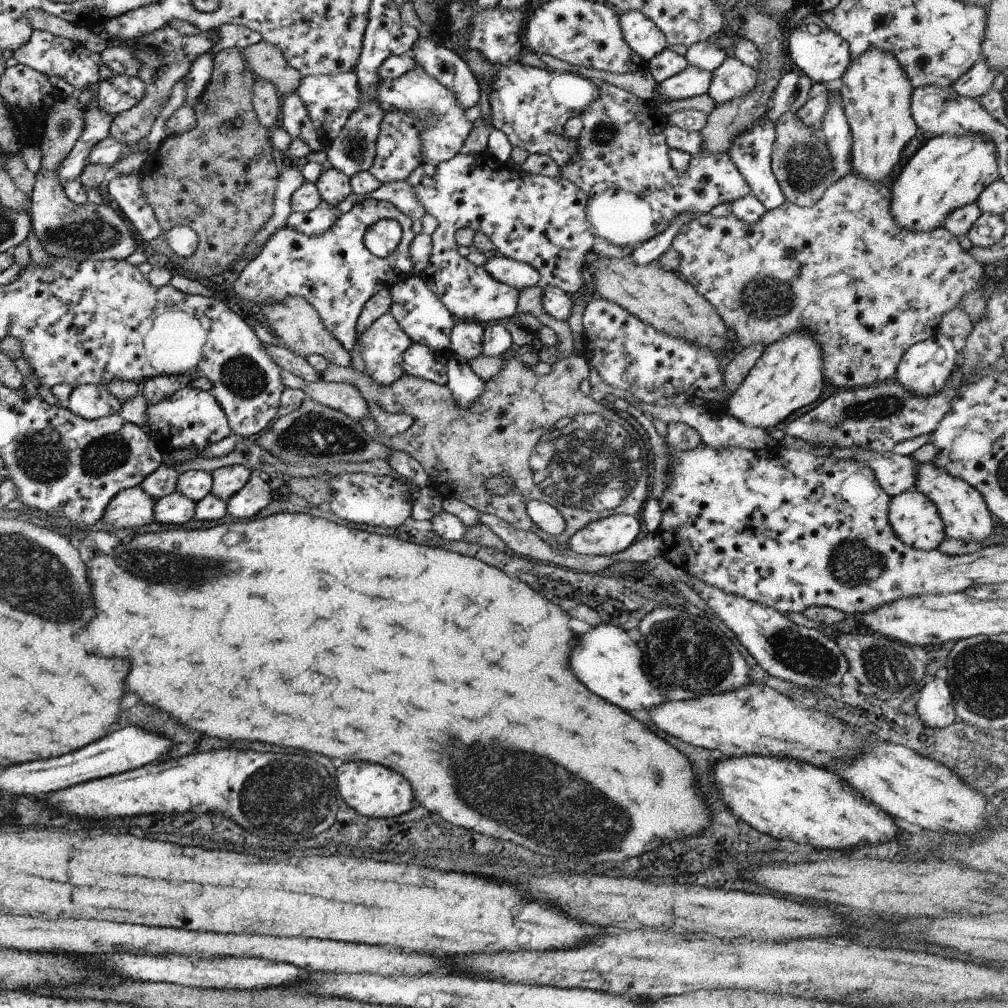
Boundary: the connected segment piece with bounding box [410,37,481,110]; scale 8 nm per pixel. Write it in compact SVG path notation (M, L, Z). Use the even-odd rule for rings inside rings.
M419 37L410 51L417 64L448 88L468 110L480 100L480 84L470 66L454 51L430 38Z

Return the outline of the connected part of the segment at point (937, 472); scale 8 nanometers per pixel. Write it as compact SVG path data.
M914 460L915 486L925 494L938 509L940 518L945 524L945 536L958 540L988 542L993 536L993 522L989 508L983 496L966 481L952 476L948 471L937 467L932 461L921 462Z

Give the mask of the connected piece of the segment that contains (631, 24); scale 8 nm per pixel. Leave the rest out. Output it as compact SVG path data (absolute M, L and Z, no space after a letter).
M630 10L619 18L624 41L640 58L649 62L669 46L664 34L646 14Z

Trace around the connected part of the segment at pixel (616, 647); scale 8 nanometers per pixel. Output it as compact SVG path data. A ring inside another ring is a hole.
M596 626L588 634L580 636L580 646L574 648L570 666L584 686L614 706L620 706L626 712L651 710L670 698L652 686L643 669L643 652L636 644L636 638L616 626Z

